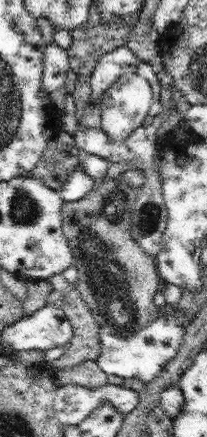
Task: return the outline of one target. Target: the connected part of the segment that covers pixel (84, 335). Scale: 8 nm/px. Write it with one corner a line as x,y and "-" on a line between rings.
62,274
49,277
47,281
57,292
61,293
59,307
63,309
67,320
72,323
75,335
70,339
64,355
53,363
53,370
79,365
90,359
96,361
101,353
98,332
101,328
93,318
91,309
84,303
77,292
76,285
68,283

